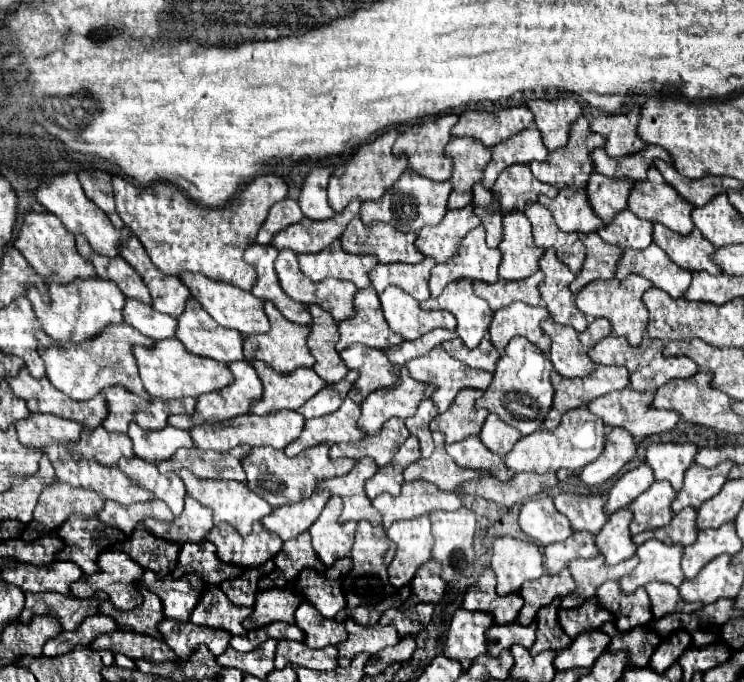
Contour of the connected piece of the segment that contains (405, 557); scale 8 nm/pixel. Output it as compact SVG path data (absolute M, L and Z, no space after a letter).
M418 516L398 520L386 530L386 534L396 542L396 556L388 566L390 584L394 588L402 588L414 578L416 570L432 558L434 538L430 532L430 518Z

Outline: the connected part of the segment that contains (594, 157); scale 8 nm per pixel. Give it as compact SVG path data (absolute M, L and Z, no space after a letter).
M594 148L594 150L590 152L590 160L592 160L596 172L600 172L600 174L604 174L604 176L620 176L620 174L616 174L616 170L618 170L618 160L606 156L606 152L604 152L602 148Z

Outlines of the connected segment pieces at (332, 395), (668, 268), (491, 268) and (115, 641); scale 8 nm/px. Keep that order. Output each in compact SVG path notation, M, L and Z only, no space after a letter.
M350 370L346 374L344 380L336 382L336 384L328 384L324 386L316 396L312 396L302 408L298 408L298 412L304 416L304 418L318 418L318 416L326 416L334 410L340 408L342 400L346 398L350 386L354 384L354 380L358 378L358 372Z
M650 244L644 250L624 250L618 262L616 278L622 280L628 274L648 278L654 288L660 288L674 298L682 296L682 292L690 286L692 280L692 272L672 262L670 256L656 244Z
M482 226L474 228L474 232L468 232L462 240L458 254L448 260L446 264L436 264L432 268L430 276L430 294L432 298L440 296L440 292L460 278L470 280L484 280L494 282L498 280L498 264L502 260L502 254L498 248L488 248L484 240Z
M118 628L110 634L102 634L90 646L110 650L114 654L124 654L132 660L136 660L136 658L146 658L146 660L152 660L152 662L176 660L174 652L170 652L170 648L164 644L162 638L138 634L138 632L132 632L132 630L126 630L126 628L122 628L122 630Z

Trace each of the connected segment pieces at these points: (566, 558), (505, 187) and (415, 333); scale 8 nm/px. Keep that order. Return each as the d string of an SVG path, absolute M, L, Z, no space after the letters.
M574 532L562 542L548 544L544 548L544 564L550 574L558 574L574 558L594 558L598 548L594 548L594 536L590 532Z
M510 166L506 170L500 172L500 176L496 178L494 186L492 186L492 194L498 200L500 212L506 216L512 210L520 210L530 202L544 194L548 198L554 198L558 194L558 190L550 184L544 184L540 180L536 180L530 172L528 166Z
M386 288L380 296L384 318L392 332L400 334L402 340L414 340L420 338L434 328L446 328L454 330L456 320L446 310L422 310L418 302L402 292L400 288Z

